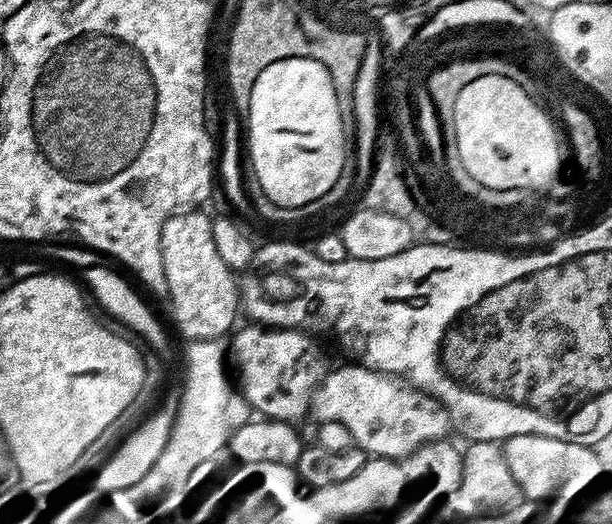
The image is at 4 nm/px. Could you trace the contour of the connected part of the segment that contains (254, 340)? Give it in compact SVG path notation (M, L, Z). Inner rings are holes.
M248 326L231 337L230 360L240 371L238 384L253 409L269 420L300 422L309 415L312 395L328 377L330 363L324 348L311 332L298 328ZM236 336L236 337L235 337Z

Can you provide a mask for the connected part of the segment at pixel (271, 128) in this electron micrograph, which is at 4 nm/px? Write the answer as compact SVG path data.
M308 57L286 58L266 66L252 84L248 103L248 153L257 180L266 196L280 207L306 206L324 194L342 174L346 153L342 150L342 118L338 114L338 89L331 84L326 66Z

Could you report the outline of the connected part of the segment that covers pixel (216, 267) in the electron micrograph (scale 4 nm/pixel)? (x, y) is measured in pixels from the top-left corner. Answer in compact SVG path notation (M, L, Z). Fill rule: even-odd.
M181 210L168 219L162 226L162 262L166 270L168 283L167 299L172 300L172 316L176 319L176 328L185 336L185 341L220 340L233 331L232 323L236 315L241 315L242 301L238 280L235 280L234 269L222 262L218 246L214 244L213 217L207 216L204 210Z

